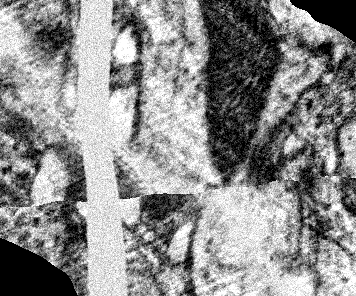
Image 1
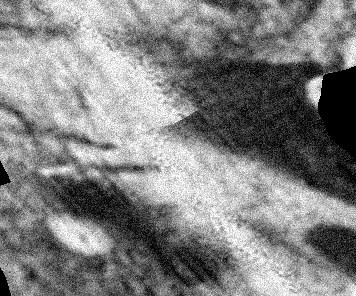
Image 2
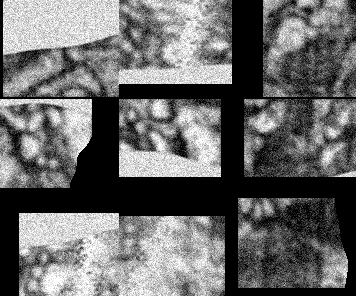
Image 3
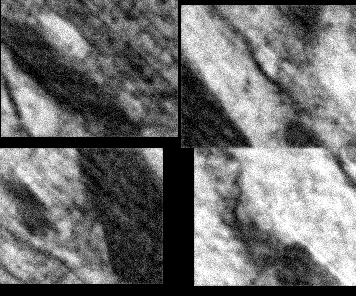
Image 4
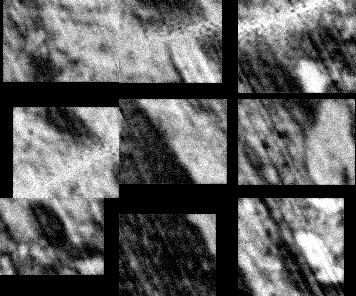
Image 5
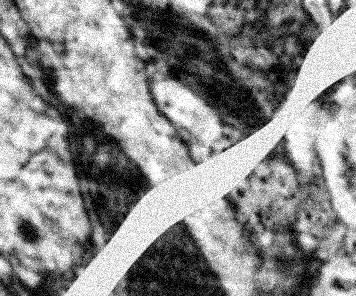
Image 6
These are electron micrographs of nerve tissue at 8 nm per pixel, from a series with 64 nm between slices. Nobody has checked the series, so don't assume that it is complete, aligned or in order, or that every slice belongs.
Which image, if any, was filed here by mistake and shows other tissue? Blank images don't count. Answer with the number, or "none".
3

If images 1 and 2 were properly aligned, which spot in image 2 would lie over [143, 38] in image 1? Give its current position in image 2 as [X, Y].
[251, 214]

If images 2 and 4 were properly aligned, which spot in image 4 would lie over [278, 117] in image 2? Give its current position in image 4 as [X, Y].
[152, 259]

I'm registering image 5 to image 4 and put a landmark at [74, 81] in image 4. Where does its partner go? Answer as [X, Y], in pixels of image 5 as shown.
[254, 58]

